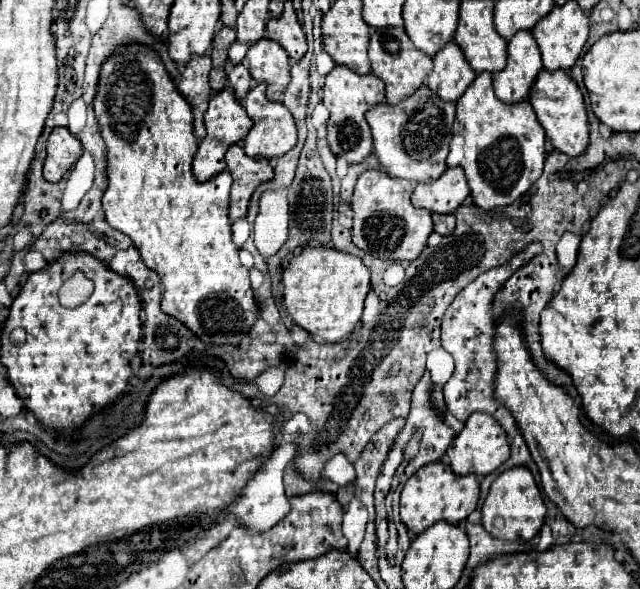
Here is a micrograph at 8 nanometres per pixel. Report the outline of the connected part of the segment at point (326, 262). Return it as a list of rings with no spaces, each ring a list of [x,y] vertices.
[[[305,246],[301,254],[293,256],[283,270],[283,304],[295,324],[311,334],[317,342],[335,344],[347,340],[361,318],[365,296],[371,288],[369,270],[347,252],[335,248]]]

